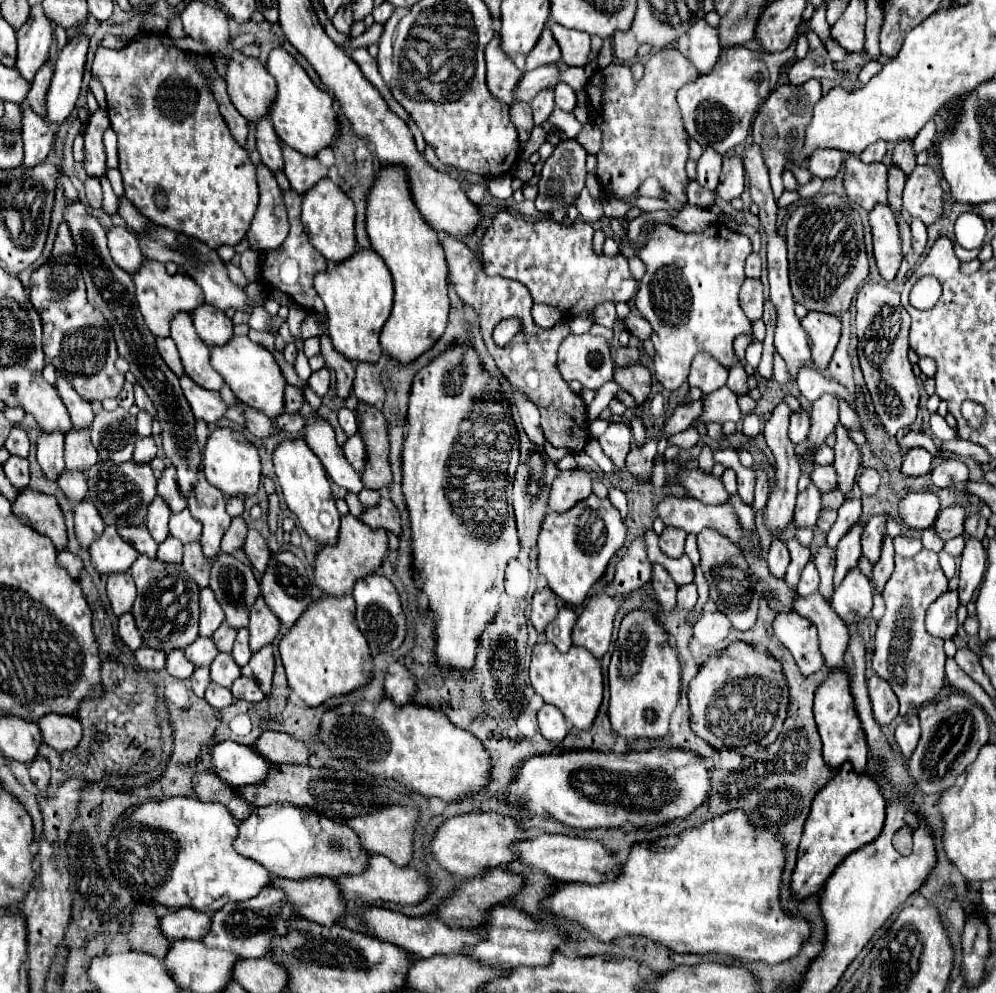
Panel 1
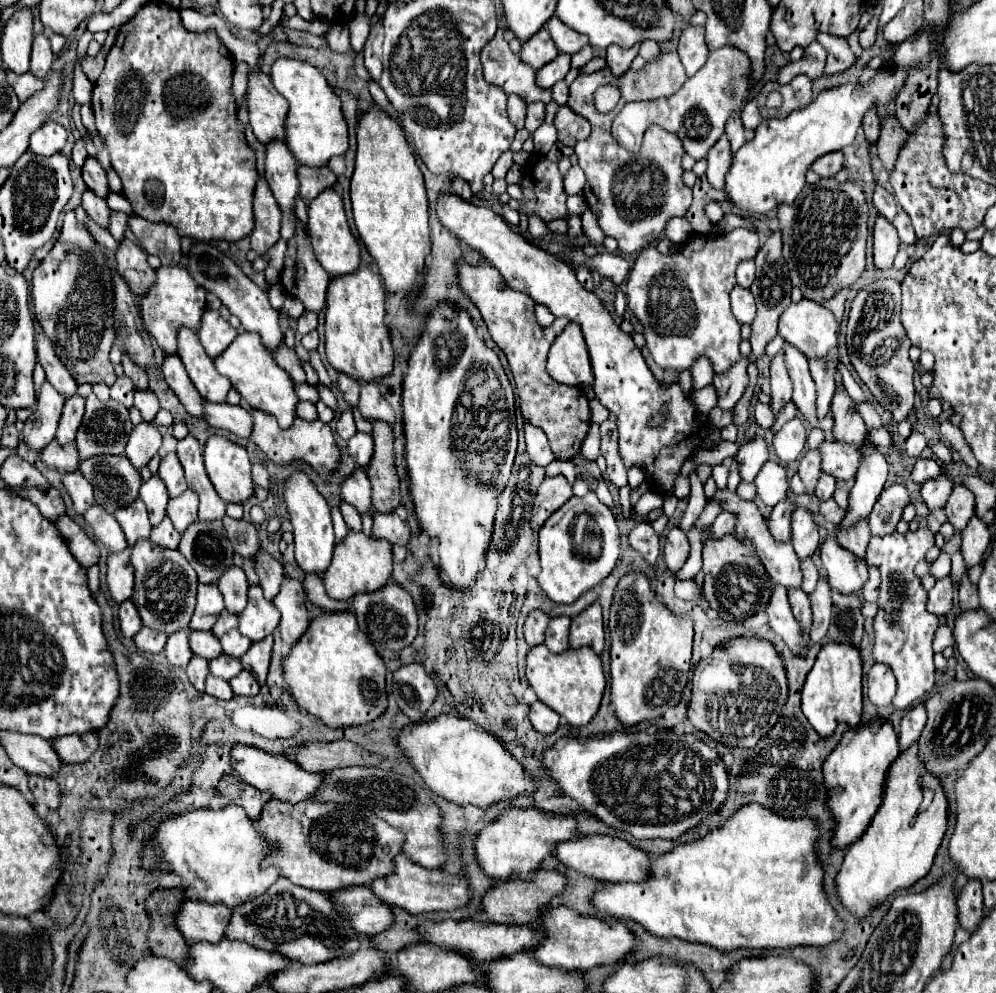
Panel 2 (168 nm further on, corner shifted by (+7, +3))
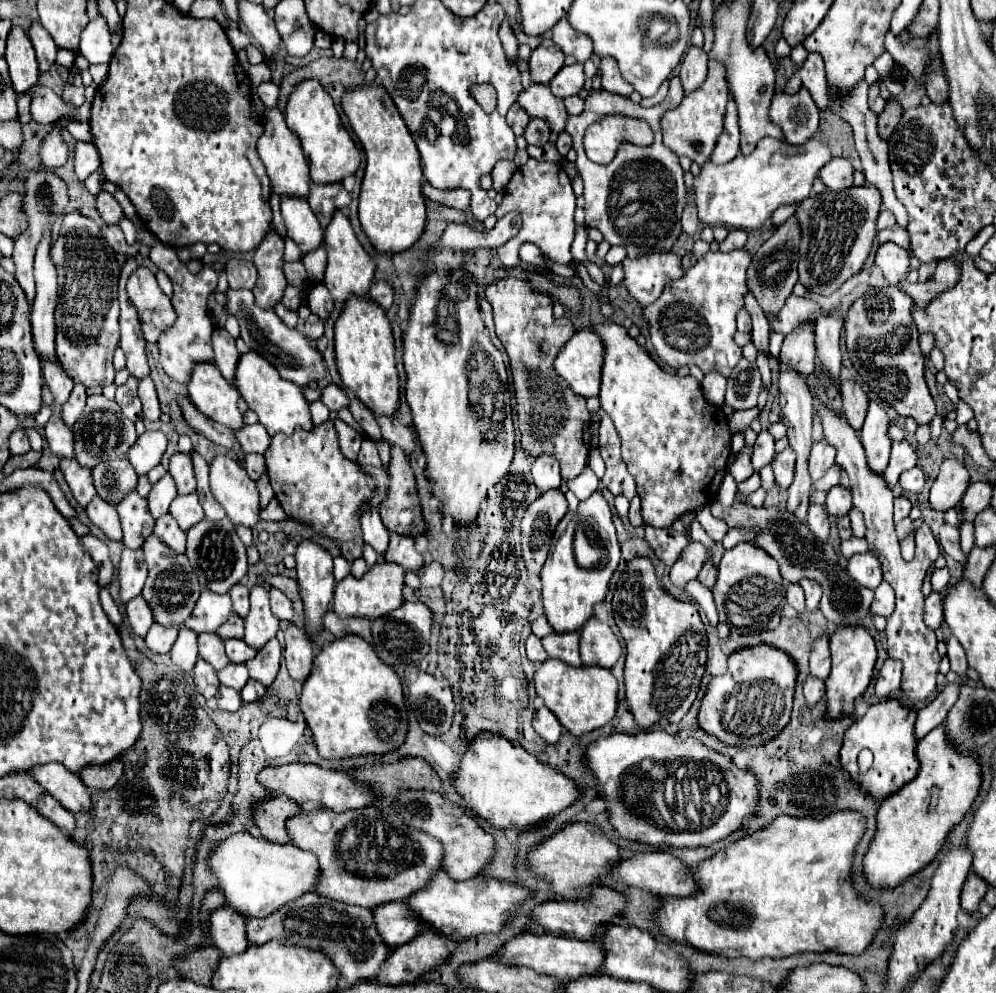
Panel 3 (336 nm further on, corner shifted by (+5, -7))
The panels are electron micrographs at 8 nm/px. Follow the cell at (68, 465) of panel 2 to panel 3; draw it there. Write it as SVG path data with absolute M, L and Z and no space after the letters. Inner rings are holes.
M50 418L46 424L46 442L50 452L58 458L74 458L72 430L62 422L62 418Z

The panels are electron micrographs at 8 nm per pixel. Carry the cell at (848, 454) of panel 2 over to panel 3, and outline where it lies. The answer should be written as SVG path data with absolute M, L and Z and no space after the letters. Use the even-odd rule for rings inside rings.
M834 464L812 488L814 490L830 490L832 486L836 486L840 482L840 472L842 472L842 468L838 464Z

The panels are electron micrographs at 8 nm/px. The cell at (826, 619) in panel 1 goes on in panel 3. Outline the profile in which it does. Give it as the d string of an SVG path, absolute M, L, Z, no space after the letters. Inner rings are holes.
M730 528L728 534L722 540L722 546L724 548L734 548L740 542L756 544L756 532L754 530L746 530L746 528Z

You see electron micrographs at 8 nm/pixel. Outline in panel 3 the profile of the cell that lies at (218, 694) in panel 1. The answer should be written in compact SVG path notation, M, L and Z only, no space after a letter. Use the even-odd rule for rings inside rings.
M220 686L216 692L216 698L214 698L214 704L216 704L216 708L220 708L224 712L236 712L242 706L242 700L236 690Z

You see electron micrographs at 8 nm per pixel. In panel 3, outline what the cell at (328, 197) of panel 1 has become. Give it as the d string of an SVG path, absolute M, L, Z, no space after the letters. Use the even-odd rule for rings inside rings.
M336 210L330 224L324 230L324 250L328 254L328 262L326 262L326 272L324 272L324 284L328 286L332 298L336 302L346 302L346 298L350 294L358 294L358 296L366 296L374 278L374 262L370 260L370 256L364 252L364 248L360 246L360 242L356 240L356 234L352 232L352 226L346 218L344 212Z

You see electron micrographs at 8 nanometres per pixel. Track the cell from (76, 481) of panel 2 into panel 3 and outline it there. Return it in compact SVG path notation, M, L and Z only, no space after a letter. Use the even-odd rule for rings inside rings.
M60 460L60 470L62 470L66 484L70 486L74 498L78 500L78 504L82 508L86 508L88 502L96 496L96 490L94 490L92 478L90 478L90 470L82 468L76 460L70 460L70 462Z

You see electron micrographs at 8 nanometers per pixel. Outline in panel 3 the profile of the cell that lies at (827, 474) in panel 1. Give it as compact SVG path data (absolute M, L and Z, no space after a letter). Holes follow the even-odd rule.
M834 486L826 494L826 510L830 516L844 516L852 508L852 498L850 490L844 486Z

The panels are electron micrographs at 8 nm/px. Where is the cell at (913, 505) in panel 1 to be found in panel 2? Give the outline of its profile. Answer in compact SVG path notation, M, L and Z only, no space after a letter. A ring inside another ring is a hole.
M944 472L944 476L938 476L936 480L928 480L924 482L922 486L922 498L926 502L926 506L930 510L936 510L936 508L944 508L950 492L954 488L954 482L952 482L952 476Z

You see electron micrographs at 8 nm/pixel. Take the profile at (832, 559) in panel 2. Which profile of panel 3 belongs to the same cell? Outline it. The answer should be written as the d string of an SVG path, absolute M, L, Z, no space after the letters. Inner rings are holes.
M870 552L852 556L852 558L848 560L846 572L848 572L848 576L850 576L854 582L858 582L860 586L870 588L870 590L874 590L874 588L882 582L882 572L880 572L878 560L876 560Z

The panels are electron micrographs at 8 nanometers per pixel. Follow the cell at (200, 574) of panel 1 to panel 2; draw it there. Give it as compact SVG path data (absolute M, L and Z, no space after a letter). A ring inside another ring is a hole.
M220 520L192 522L182 534L178 550L192 564L198 580L204 584L216 582L234 562L234 548Z

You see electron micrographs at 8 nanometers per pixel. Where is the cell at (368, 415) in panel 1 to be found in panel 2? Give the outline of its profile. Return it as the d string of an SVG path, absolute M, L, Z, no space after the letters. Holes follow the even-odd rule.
M384 422L374 424L374 456L368 466L372 482L372 504L376 512L394 512L400 506L400 482L394 464L394 434Z

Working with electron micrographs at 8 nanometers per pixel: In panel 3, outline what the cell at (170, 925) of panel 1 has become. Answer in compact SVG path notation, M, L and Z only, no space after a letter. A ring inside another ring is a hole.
M228 906L218 908L210 914L208 936L222 956L234 956L248 948L246 942L246 920Z

